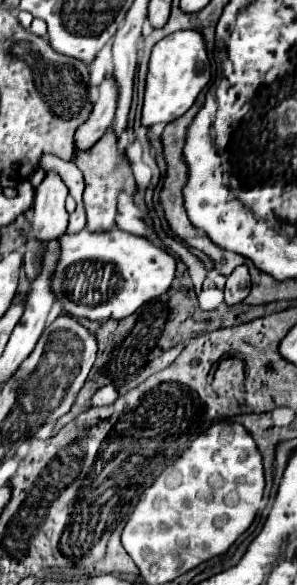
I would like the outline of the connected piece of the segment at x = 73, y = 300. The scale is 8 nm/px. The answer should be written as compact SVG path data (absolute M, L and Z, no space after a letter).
M82 229L62 235L58 243L60 257L52 273L50 289L62 303L66 315L76 319L84 317L98 323L106 319L124 319L146 301L168 291L176 273L176 261L168 251L154 247L146 237L120 229L110 229L106 233Z

